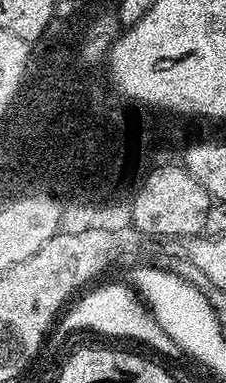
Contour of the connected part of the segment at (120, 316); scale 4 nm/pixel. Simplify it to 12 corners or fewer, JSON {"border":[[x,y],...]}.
{"border":[[125,283],[84,292],[56,322],[63,343],[77,331],[135,339],[178,356],[137,292]]}

